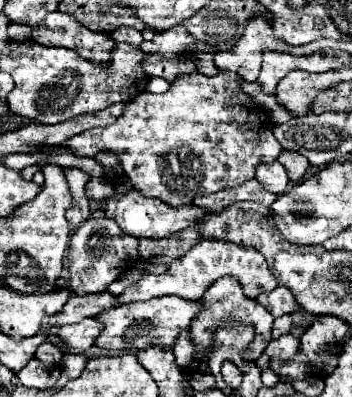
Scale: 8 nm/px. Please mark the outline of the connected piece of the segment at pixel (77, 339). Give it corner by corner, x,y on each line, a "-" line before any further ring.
86,318
74,326
62,326
58,330
58,336
66,340
68,346
74,348
74,352
82,354
94,344
94,338
98,338
100,332
102,332
102,322
98,322
98,318

